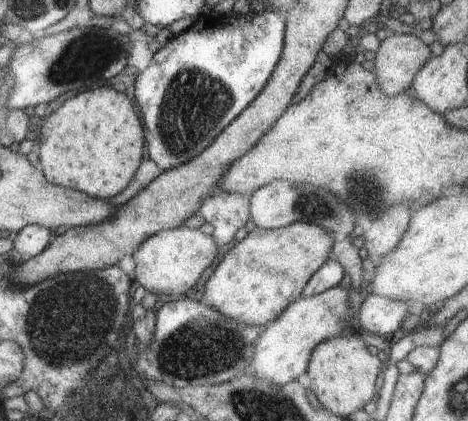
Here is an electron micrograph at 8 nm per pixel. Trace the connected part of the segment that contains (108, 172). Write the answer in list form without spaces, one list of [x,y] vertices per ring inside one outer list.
[[[111,87],[77,93],[44,117],[41,129],[37,129],[39,168],[53,185],[107,200],[129,185],[143,159],[142,129],[127,95]]]

